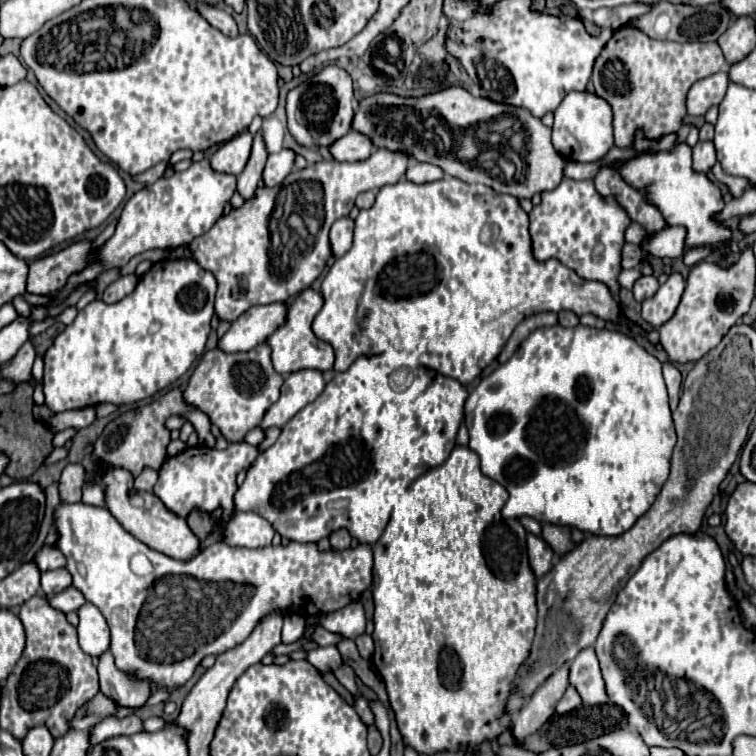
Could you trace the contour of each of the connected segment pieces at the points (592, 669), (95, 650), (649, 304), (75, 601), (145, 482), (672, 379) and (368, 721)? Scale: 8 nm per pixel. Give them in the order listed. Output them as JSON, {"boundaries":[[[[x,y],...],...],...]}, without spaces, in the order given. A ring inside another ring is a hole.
{"boundaries":[[[[591,646],[581,650],[570,664],[569,684],[581,694],[585,704],[595,706],[608,701],[599,662]]],[[[85,604],[79,610],[79,646],[85,654],[99,658],[103,652],[109,650],[109,626],[101,614],[101,610],[93,604]]],[[[679,272],[671,274],[669,280],[657,290],[657,294],[643,302],[643,312],[641,312],[643,320],[657,328],[665,324],[675,314],[683,290],[685,290],[683,276]]],[[[67,588],[63,592],[59,592],[55,598],[51,598],[51,606],[55,606],[57,610],[61,612],[73,612],[73,610],[79,610],[83,604],[85,604],[85,596],[77,590],[77,588]]],[[[143,470],[133,482],[133,490],[135,492],[151,492],[151,486],[155,486],[155,474],[157,474],[157,470]]],[[[665,362],[663,378],[665,378],[667,390],[669,390],[669,406],[671,406],[671,410],[675,410],[677,402],[679,402],[679,390],[681,390],[681,372],[671,362]]],[[[357,698],[357,700],[355,700],[355,710],[357,710],[357,714],[359,714],[359,718],[361,718],[361,722],[363,722],[365,726],[371,726],[371,724],[373,724],[375,716],[373,716],[371,704],[361,702],[361,698]]]]}

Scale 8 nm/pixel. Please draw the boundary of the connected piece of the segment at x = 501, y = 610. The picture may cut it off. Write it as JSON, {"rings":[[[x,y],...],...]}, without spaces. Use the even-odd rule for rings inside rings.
{"rings":[[[455,446],[455,450],[449,454],[449,458],[441,466],[419,476],[409,486],[409,490],[401,502],[401,508],[391,516],[383,536],[373,546],[374,631],[372,638],[375,654],[371,658],[371,664],[381,674],[383,682],[387,686],[389,702],[395,710],[397,726],[403,734],[405,744],[415,748],[419,754],[431,754],[431,752],[435,754],[435,750],[451,750],[451,746],[459,746],[463,742],[471,742],[471,750],[473,750],[479,742],[483,742],[487,738],[495,738],[501,732],[509,730],[511,718],[507,718],[507,722],[503,722],[503,718],[499,718],[499,722],[493,722],[493,728],[487,728],[487,718],[491,718],[491,714],[495,714],[495,710],[499,710],[499,698],[503,698],[503,694],[507,694],[507,686],[511,686],[511,678],[515,678],[523,658],[527,658],[527,654],[531,650],[531,642],[533,642],[533,634],[535,634],[535,620],[537,620],[537,606],[535,606],[535,574],[529,566],[527,548],[525,548],[527,532],[519,524],[519,520],[505,520],[501,516],[501,508],[505,502],[507,502],[507,490],[499,482],[491,480],[489,476],[485,476],[479,470],[479,456],[473,450],[467,450],[467,446]],[[439,668],[463,668],[457,688],[447,688],[443,684]]]}

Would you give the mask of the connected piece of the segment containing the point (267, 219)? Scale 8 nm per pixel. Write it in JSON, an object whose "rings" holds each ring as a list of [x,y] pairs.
{"rings":[[[379,148],[371,154],[371,158],[363,162],[319,162],[311,164],[303,170],[293,170],[279,186],[275,188],[257,188],[255,198],[247,200],[241,208],[231,210],[227,216],[221,216],[215,226],[195,238],[195,242],[189,244],[193,258],[203,270],[213,272],[217,278],[219,290],[215,298],[215,312],[221,320],[233,322],[243,312],[247,312],[251,306],[257,304],[273,304],[273,302],[289,302],[295,298],[295,294],[303,292],[311,286],[311,282],[323,272],[327,266],[327,260],[331,256],[331,244],[329,244],[329,228],[337,218],[349,216],[357,194],[365,190],[379,190],[387,184],[395,184],[405,178],[407,164],[411,160],[409,152],[393,152],[387,148]]]}

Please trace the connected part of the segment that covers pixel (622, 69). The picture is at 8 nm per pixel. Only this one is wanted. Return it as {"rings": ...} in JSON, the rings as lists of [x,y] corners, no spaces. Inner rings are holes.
{"rings":[[[623,26],[613,32],[609,42],[605,44],[603,52],[595,60],[593,68],[593,86],[595,94],[603,98],[611,110],[613,110],[613,138],[617,148],[627,148],[633,146],[635,142],[635,132],[641,130],[647,140],[661,140],[667,134],[677,132],[683,126],[683,118],[687,116],[687,92],[697,80],[703,80],[711,74],[717,74],[723,70],[725,58],[717,42],[669,42],[669,40],[653,40],[645,32]]]}

